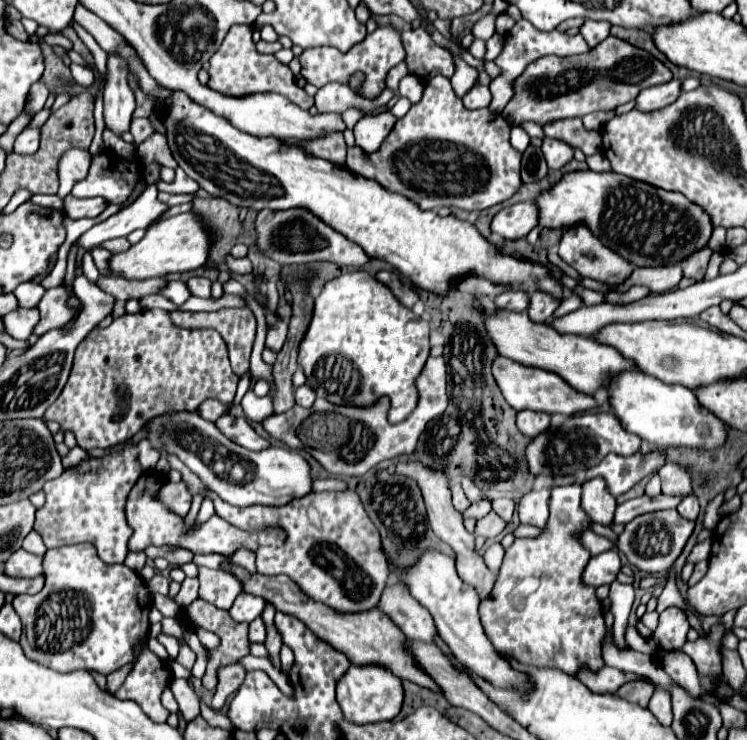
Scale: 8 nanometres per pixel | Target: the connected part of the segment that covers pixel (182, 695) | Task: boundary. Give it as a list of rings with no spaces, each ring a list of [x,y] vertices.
[[[173,679],[171,681],[171,691],[175,695],[175,701],[179,705],[179,713],[185,721],[191,721],[199,715],[199,697],[195,691],[189,687],[187,679]]]

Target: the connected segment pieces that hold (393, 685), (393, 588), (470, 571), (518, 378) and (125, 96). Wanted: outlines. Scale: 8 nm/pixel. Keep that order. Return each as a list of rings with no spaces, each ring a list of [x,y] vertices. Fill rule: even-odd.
[[[351,665],[337,685],[337,701],[347,721],[351,723],[375,723],[391,721],[399,715],[403,703],[403,683],[387,667],[381,665]]]
[[[387,583],[383,589],[383,595],[377,605],[379,611],[385,611],[385,615],[405,633],[405,637],[415,641],[427,641],[433,643],[435,625],[427,609],[423,609],[403,587],[403,583]]]
[[[404,463],[396,464],[396,473],[403,473],[407,477],[413,477],[423,493],[425,499],[425,507],[427,507],[427,517],[429,517],[429,525],[433,529],[433,533],[445,541],[453,551],[455,551],[455,567],[459,577],[469,583],[471,587],[477,589],[479,599],[487,599],[487,595],[491,595],[491,585],[495,585],[495,575],[487,569],[483,555],[475,549],[475,537],[467,533],[465,525],[463,525],[463,515],[459,511],[455,511],[453,503],[451,503],[451,491],[449,491],[449,483],[445,473],[441,471],[431,471],[429,467],[421,465],[421,463]]]
[[[495,357],[493,363],[493,377],[505,397],[505,401],[515,409],[535,409],[535,411],[545,411],[545,413],[561,413],[561,415],[575,415],[587,409],[597,407],[597,401],[587,395],[587,393],[579,393],[577,389],[573,389],[571,385],[563,383],[563,379],[551,371],[545,369],[531,369],[531,367],[523,367],[507,357]]]
[[[107,55],[105,123],[115,135],[129,131],[131,115],[135,111],[135,97],[127,83],[127,75],[127,61],[121,55]]]

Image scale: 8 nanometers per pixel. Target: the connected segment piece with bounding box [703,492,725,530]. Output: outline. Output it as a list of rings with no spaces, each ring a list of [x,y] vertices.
[[[725,492],[718,494],[707,506],[703,519],[703,527],[705,529],[715,529],[720,521],[718,509],[724,502]]]

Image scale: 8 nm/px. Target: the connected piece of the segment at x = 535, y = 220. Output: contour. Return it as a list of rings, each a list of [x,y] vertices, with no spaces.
[[[515,203],[503,207],[491,221],[491,231],[503,239],[523,239],[527,233],[539,225],[539,213],[535,203]]]

